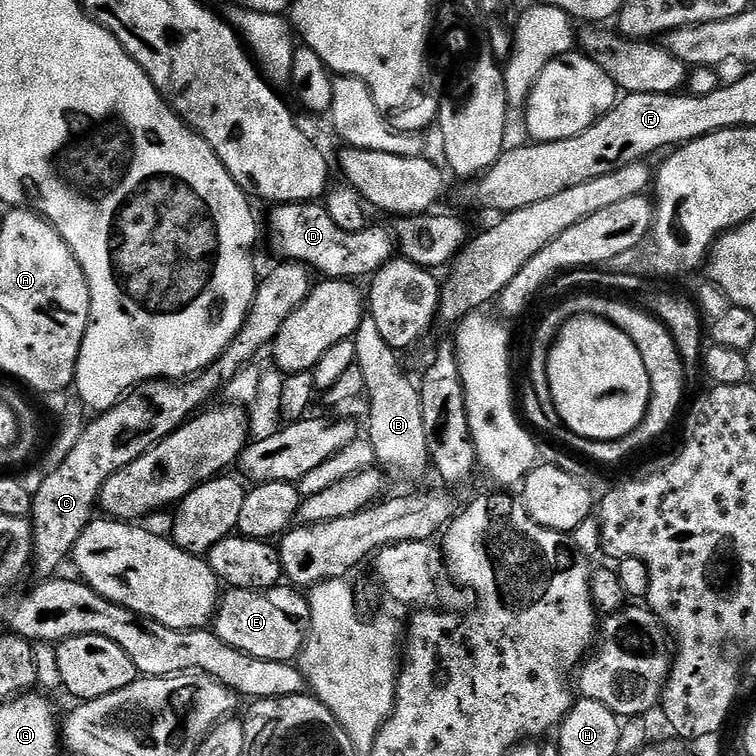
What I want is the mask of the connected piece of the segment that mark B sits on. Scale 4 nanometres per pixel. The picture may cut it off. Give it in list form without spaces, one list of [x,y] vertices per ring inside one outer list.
[[[371,314],[365,315],[358,326],[356,341],[356,365],[366,377],[366,400],[368,404],[368,432],[366,439],[374,446],[377,461],[389,473],[397,472],[408,480],[416,480],[424,471],[429,471],[430,457],[426,442],[426,422],[422,422],[422,402],[415,379],[404,373],[397,349],[391,348],[382,338]]]

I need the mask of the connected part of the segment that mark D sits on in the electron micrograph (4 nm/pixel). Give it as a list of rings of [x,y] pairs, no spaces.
[[[313,202],[310,204],[277,204],[272,211],[272,236],[276,241],[272,248],[285,261],[296,261],[307,265],[313,273],[329,280],[352,280],[356,276],[371,277],[373,272],[378,271],[386,261],[393,259],[397,251],[397,242],[393,233],[388,228],[375,228],[369,226],[357,232],[344,232],[330,218],[327,207],[323,203]]]

